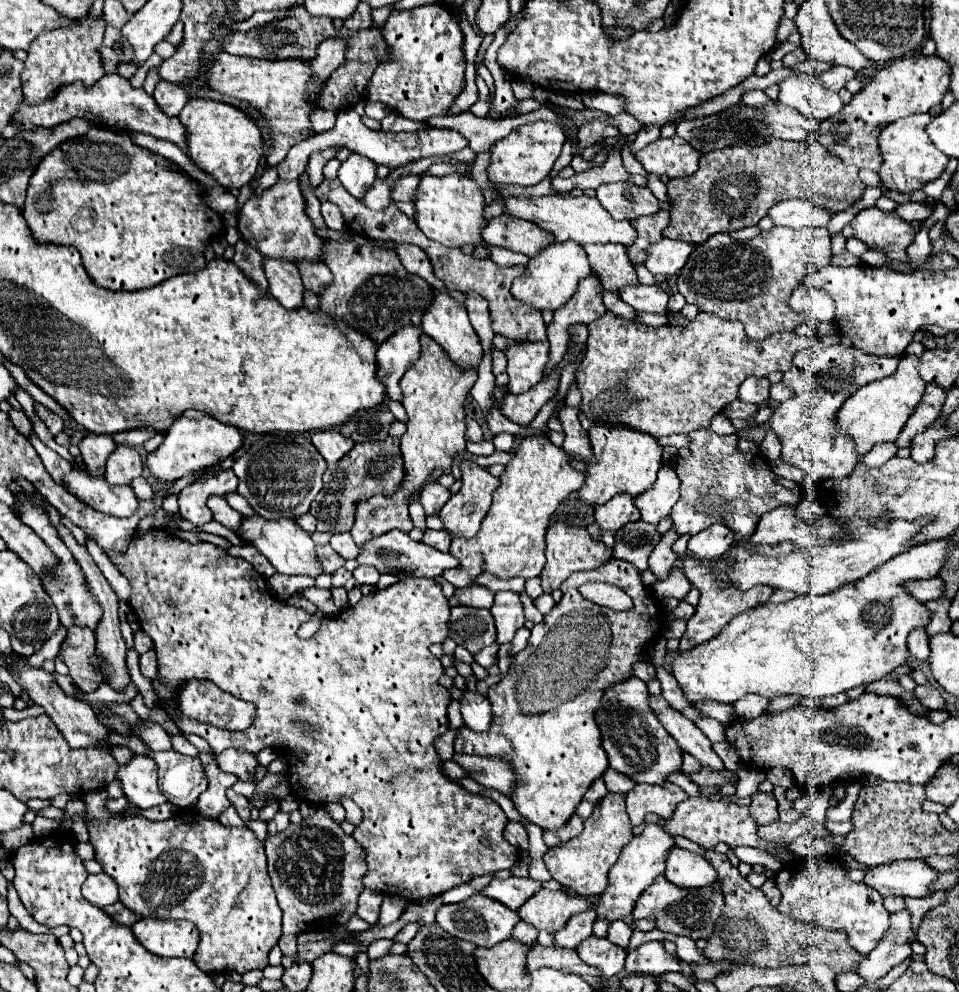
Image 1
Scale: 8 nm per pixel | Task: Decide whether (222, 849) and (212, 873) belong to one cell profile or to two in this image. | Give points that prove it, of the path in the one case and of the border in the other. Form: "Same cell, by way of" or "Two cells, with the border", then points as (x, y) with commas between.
Same cell, by way of (212, 863)

